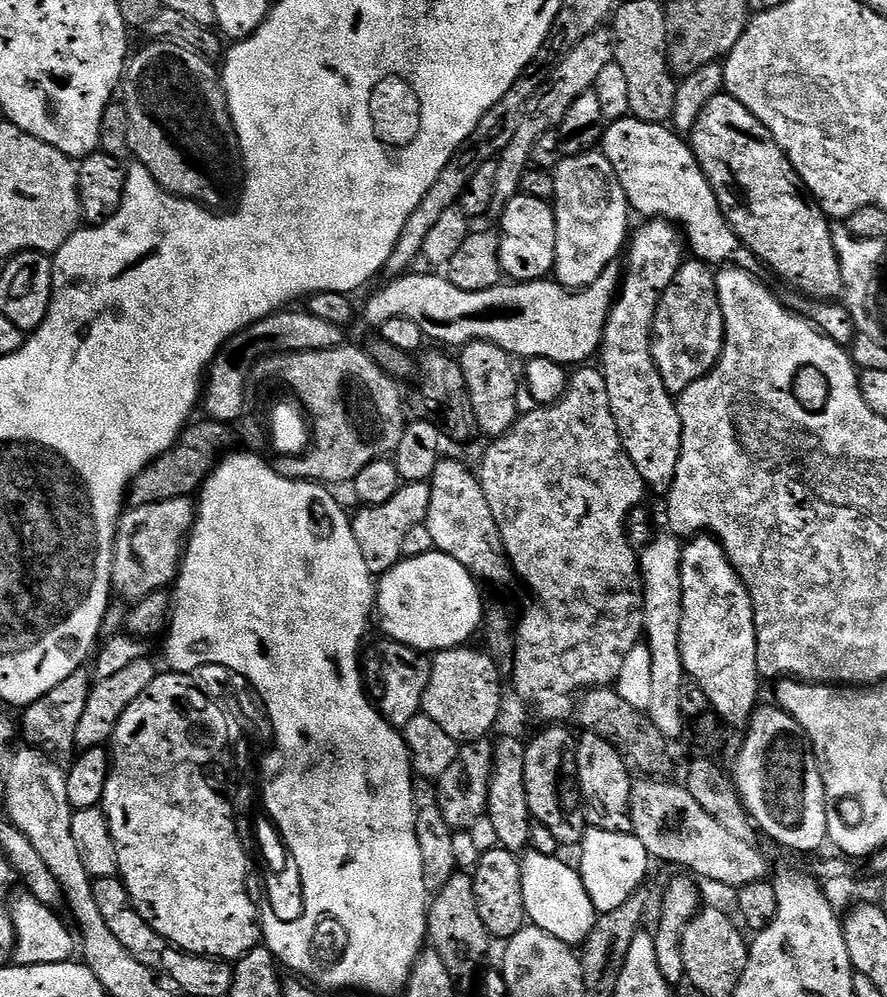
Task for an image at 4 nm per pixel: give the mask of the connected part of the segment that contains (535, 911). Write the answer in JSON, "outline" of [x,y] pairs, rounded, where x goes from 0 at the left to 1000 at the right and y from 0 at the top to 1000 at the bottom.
{"outline":[[[592,854],[587,860],[590,907],[593,909],[595,923],[605,931],[640,948],[657,948],[665,933],[672,928],[672,910],[665,904],[653,874],[634,865],[632,860]]]}

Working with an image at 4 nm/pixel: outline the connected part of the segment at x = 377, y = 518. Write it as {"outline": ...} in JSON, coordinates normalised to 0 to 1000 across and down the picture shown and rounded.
{"outline":[[[483,483],[452,484],[449,495],[444,495],[440,504],[433,504],[431,508],[407,509],[407,514],[396,519],[399,544],[404,544],[404,552],[408,552],[408,560],[413,560],[413,568],[421,579],[432,578],[457,561],[453,556],[453,544],[463,530],[477,526],[478,521],[483,519],[486,491],[487,486]]]}

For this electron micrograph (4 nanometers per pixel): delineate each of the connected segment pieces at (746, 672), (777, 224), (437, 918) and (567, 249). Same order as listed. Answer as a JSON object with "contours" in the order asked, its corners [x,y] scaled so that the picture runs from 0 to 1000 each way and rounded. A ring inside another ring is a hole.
{"contours":[[[[802,536],[779,539],[770,547],[769,556],[769,628],[767,651],[772,675],[779,685],[796,696],[802,713],[808,715],[817,727],[842,727],[855,709],[852,697],[857,694],[859,679],[855,672],[855,644],[850,628],[850,608],[837,580],[828,572],[818,552]]],[[[813,94],[796,102],[787,122],[782,122],[778,143],[835,246],[904,296],[917,297],[920,303],[946,302],[952,284],[938,242],[938,225],[909,192],[868,130],[832,98]]],[[[516,873],[498,893],[486,900],[483,908],[483,941],[486,954],[503,965],[511,981],[528,979],[546,963],[552,940],[543,917],[539,917],[539,901],[534,897],[534,885],[526,874]]],[[[669,150],[654,156],[637,156],[625,170],[625,208],[627,211],[627,267],[625,277],[641,291],[660,289],[683,271],[683,267],[696,264],[694,256],[702,254],[710,237],[708,200],[692,175],[692,166],[681,156],[680,151]]]]}

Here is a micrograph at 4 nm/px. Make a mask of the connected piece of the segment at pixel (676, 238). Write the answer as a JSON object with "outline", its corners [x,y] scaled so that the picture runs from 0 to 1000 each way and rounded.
{"outline":[[[735,219],[729,223],[726,223],[726,226],[724,226],[718,233],[716,230],[716,232],[711,234],[710,244],[706,249],[706,258],[707,257],[708,266],[705,264],[701,269],[699,293],[694,296],[694,302],[690,305],[690,310],[685,316],[685,322],[681,328],[681,338],[676,344],[676,351],[674,354],[674,368],[683,379],[683,395],[688,395],[688,411],[694,420],[694,426],[697,427],[697,435],[699,436],[701,447],[706,451],[706,455],[710,459],[710,463],[715,463],[715,471],[719,471],[719,475],[724,475],[727,490],[735,492],[736,489],[740,493],[752,495],[758,490],[760,477],[764,475],[764,459],[769,455],[769,419],[767,418],[767,406],[763,398],[751,391],[751,387],[746,383],[746,375],[742,375],[742,367],[735,358],[735,328],[737,327],[737,315],[742,311],[742,303],[746,299],[746,295],[751,291],[751,287],[755,287],[755,283],[760,283],[760,275],[764,275],[767,266],[770,265],[773,260],[773,242],[763,226],[754,225],[753,222],[745,221],[743,219]]]}

